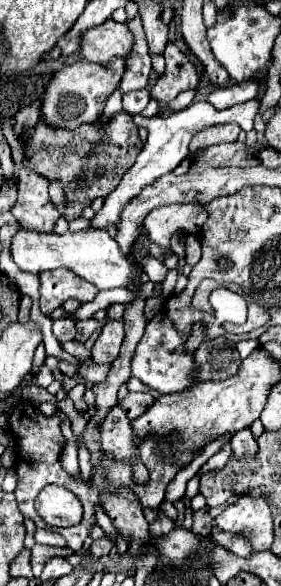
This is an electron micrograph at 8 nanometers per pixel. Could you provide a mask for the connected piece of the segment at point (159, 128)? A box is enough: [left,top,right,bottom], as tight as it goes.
[91,100,259,228]

